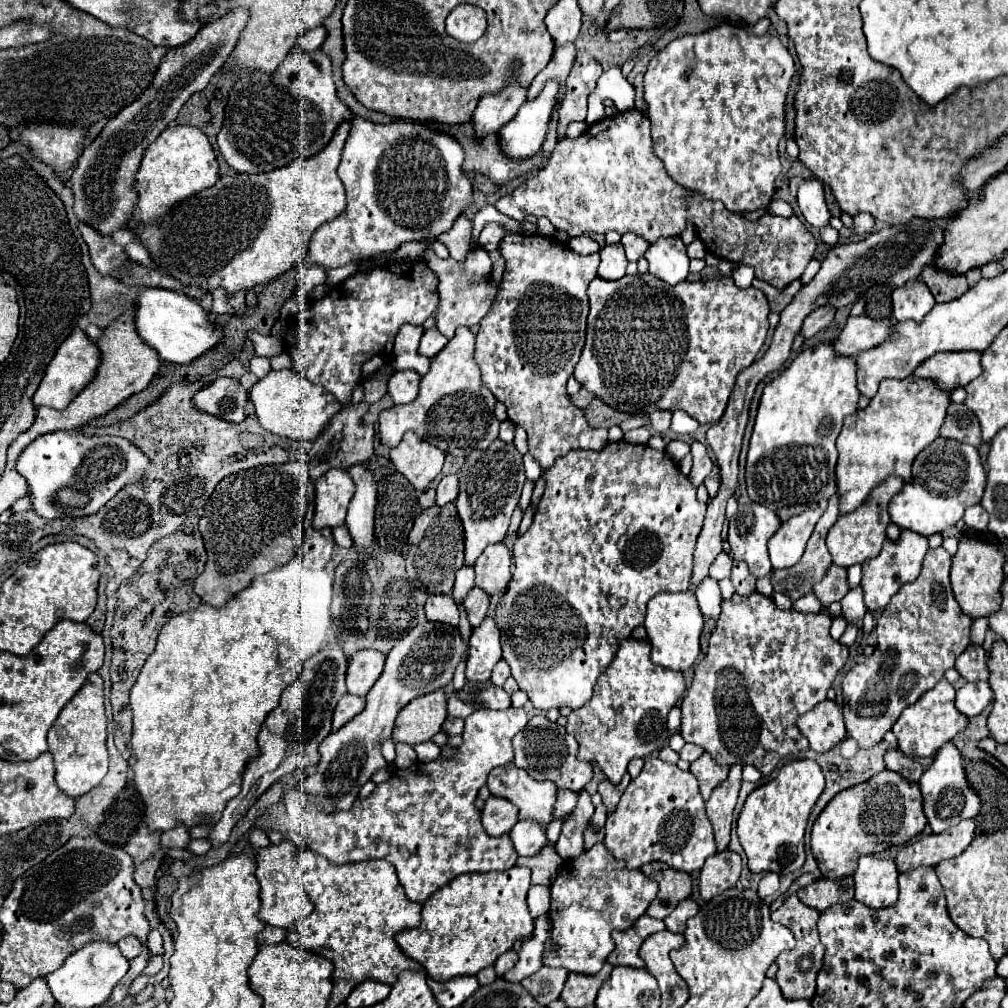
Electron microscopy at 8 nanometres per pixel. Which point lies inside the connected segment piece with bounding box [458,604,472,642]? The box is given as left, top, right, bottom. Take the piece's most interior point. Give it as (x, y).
(465, 629)

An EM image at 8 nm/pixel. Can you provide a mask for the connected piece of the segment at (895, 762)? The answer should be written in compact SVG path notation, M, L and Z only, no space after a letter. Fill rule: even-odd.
M898 748L890 750L884 760L886 760L886 768L888 768L888 770L902 774L902 776L908 778L910 782L918 782L920 776L922 776L922 772L924 772L922 766L920 766L916 760L904 756Z

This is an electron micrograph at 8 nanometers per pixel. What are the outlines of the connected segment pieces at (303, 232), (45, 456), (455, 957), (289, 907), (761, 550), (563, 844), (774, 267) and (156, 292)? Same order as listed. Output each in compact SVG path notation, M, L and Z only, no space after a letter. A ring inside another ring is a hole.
M350 120L340 122L332 140L316 156L300 158L266 174L236 174L218 178L212 188L206 192L202 190L194 198L182 202L182 206L174 208L174 212L162 218L158 226L142 228L138 236L140 242L148 248L160 270L174 276L184 286L200 286L206 292L214 292L220 286L228 294L234 294L238 290L250 290L258 284L268 284L292 266L302 264L308 258L314 230L344 210L344 186L336 170L340 166L350 126Z
M58 430L44 434L42 438L30 442L16 460L16 470L28 482L28 496L32 500L32 510L46 520L54 518L74 518L88 516L100 510L122 486L130 482L138 482L142 472L146 470L146 456L132 446L132 442L118 436L88 436L82 430Z
M520 866L502 874L462 874L462 878L454 878L454 882L448 882L424 902L420 930L402 930L396 934L396 942L438 982L464 974L474 976L482 968L492 966L518 938L534 930L526 906L528 888L530 870Z
M282 840L280 844L270 844L266 848L260 848L256 856L256 878L260 882L260 912L258 918L268 926L280 926L288 928L300 918L306 918L314 904L310 896L306 894L304 886L294 874L294 862L296 862L296 846L292 840Z
M748 502L748 504L740 504L738 506L738 512L730 518L730 530L728 530L728 542L730 542L730 550L732 550L732 556L736 560L744 560L750 568L750 574L756 576L756 578L762 578L766 576L770 570L772 570L772 564L770 564L770 558L768 558L768 540L770 536L780 528L780 518L776 516L776 512L772 512L770 508L762 506L762 504L754 504L754 502Z
M578 790L576 808L574 808L572 814L564 820L562 832L560 832L560 840L558 840L558 844L556 844L556 852L558 852L564 860L576 858L578 854L584 852L582 834L584 834L586 824L588 824L590 818L592 818L592 814L594 814L594 804L590 802L590 794L588 794L586 790Z
M636 108L628 112L620 112L612 118L606 116L598 120L596 124L590 124L588 130L580 138L566 138L558 142L546 170L540 170L534 178L520 184L514 192L498 198L494 206L500 214L518 222L522 222L526 216L536 216L536 218L546 216L556 226L556 230L562 230L568 236L582 236L590 232L606 234L614 230L618 234L636 232L644 240L656 242L662 236L680 236L688 224L694 224L696 234L704 242L708 252L734 264L752 266L756 270L756 278L780 290L800 278L808 262L814 258L814 250L816 250L814 236L798 220L798 216L782 218L782 216L764 214L758 220L748 220L742 214L728 212L722 206L722 202L708 200L696 190L678 186L668 176L664 162L652 152L650 120L646 114L642 114Z
M140 288L136 300L136 328L146 344L150 344L162 360L188 364L208 350L216 348L224 338L224 328L216 326L210 314L190 296L162 288Z

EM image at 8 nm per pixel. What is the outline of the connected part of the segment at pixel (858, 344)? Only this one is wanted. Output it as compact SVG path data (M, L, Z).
M850 316L842 326L840 334L834 338L834 352L838 356L852 356L872 346L878 346L884 338L890 336L890 326L894 320L872 320L868 316Z

